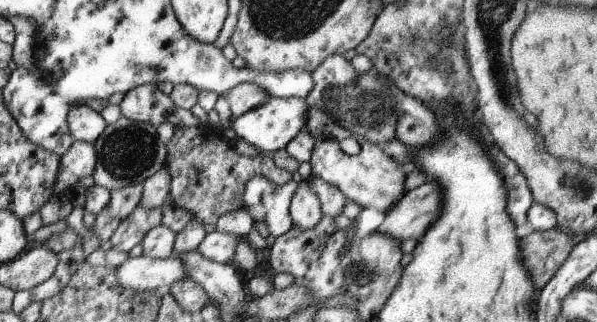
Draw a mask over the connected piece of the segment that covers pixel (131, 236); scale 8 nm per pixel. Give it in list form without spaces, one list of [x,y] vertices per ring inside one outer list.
[[[138,205],[124,220],[121,220],[108,241],[115,251],[127,253],[133,246],[140,244],[148,231],[161,224],[161,206],[145,209]]]

